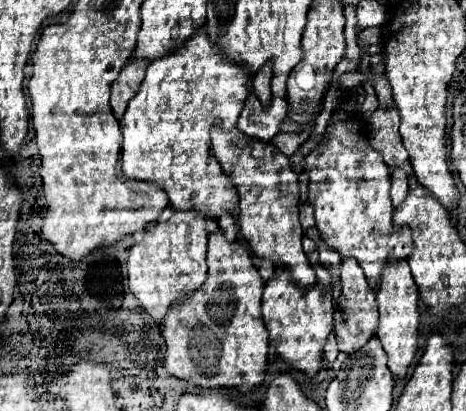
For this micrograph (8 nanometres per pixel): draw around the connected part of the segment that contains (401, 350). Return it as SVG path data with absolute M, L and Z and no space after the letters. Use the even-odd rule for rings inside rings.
M405 260L401 262L389 262L387 268L383 268L383 278L377 290L377 306L379 306L379 330L377 338L383 344L383 350L389 356L389 370L393 372L395 380L401 380L407 376L409 366L415 360L415 354L419 350L419 290L413 282L409 264Z

